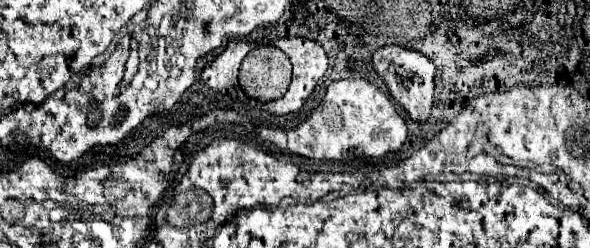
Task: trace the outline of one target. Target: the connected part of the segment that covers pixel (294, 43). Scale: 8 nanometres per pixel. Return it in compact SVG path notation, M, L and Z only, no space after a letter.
M302 37L278 39L274 41L274 45L282 49L292 61L294 73L292 73L292 83L286 91L286 109L290 107L292 111L296 111L312 95L314 87L326 73L328 57L318 43Z

